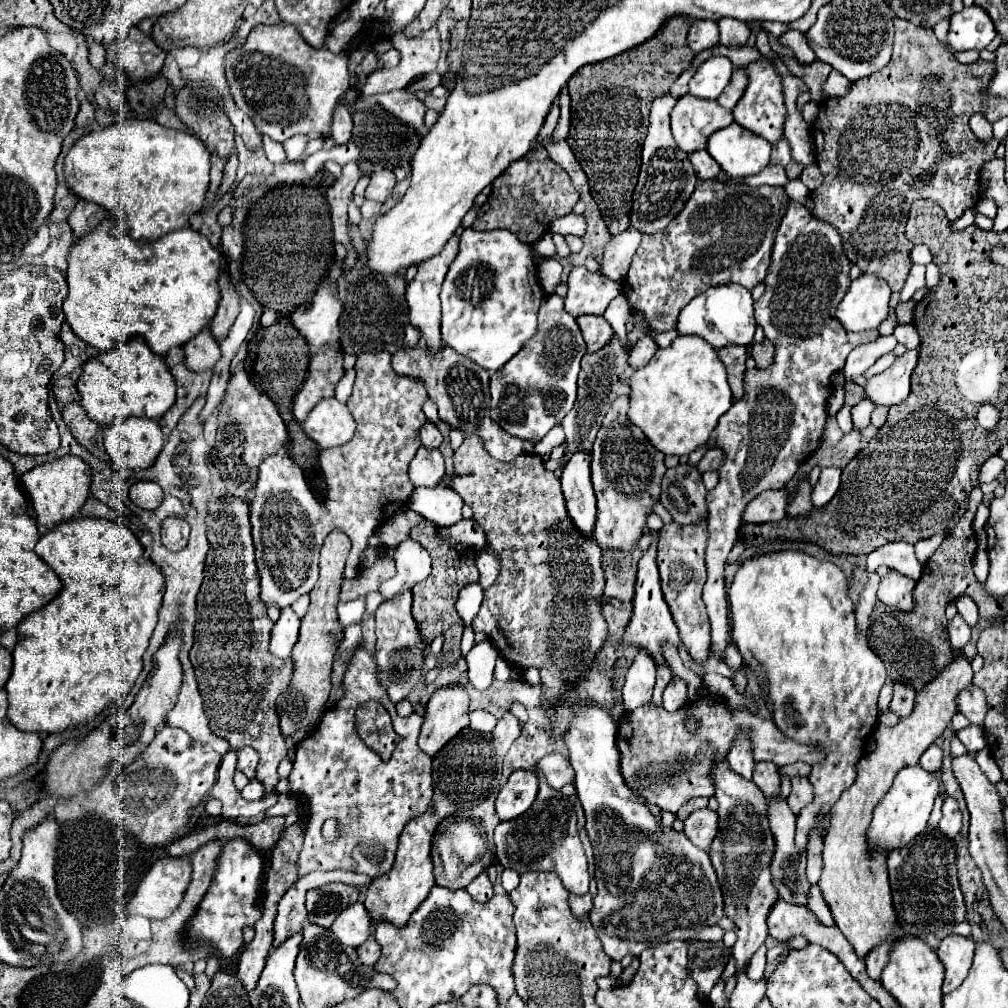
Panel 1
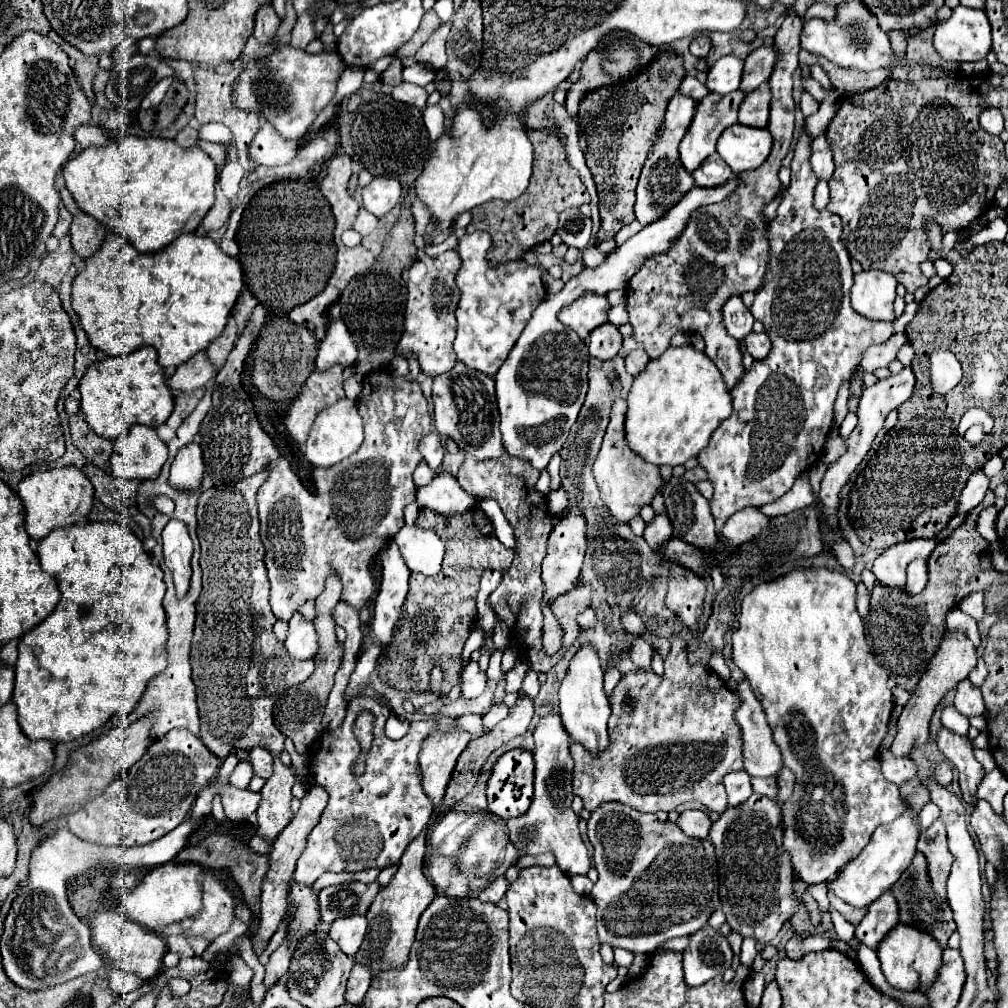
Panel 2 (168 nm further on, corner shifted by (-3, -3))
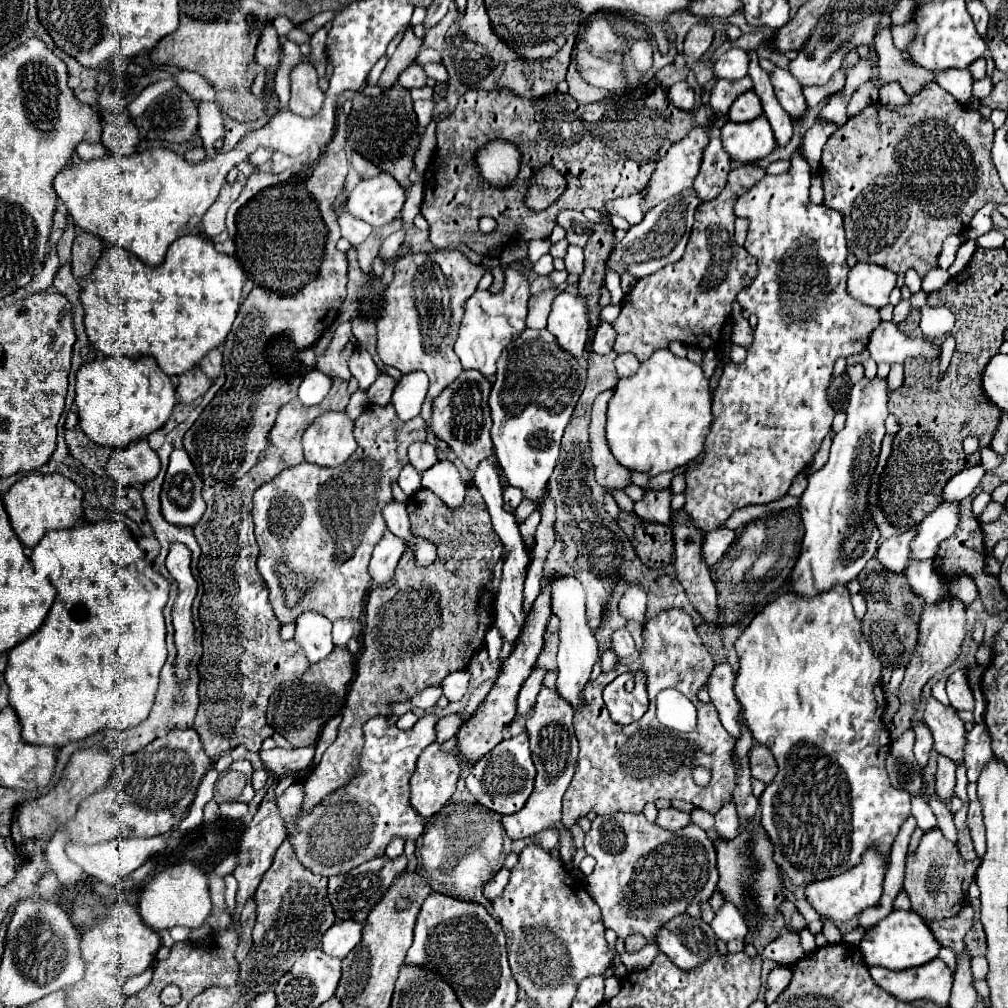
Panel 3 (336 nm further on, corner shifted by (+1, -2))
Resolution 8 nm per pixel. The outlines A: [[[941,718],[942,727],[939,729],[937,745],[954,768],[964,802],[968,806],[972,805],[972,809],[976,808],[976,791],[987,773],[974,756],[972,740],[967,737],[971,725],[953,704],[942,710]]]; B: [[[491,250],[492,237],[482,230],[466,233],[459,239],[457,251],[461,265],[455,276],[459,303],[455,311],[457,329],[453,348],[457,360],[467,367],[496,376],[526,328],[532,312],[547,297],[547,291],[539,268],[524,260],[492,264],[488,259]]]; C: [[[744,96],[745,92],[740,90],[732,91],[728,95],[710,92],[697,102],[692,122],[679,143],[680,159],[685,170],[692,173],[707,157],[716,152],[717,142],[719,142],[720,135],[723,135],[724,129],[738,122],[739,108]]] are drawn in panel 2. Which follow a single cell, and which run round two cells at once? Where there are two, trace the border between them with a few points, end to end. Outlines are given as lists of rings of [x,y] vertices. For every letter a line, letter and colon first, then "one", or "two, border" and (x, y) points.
A: two, border (942, 726), (951, 732), (966, 737)
B: one
C: one

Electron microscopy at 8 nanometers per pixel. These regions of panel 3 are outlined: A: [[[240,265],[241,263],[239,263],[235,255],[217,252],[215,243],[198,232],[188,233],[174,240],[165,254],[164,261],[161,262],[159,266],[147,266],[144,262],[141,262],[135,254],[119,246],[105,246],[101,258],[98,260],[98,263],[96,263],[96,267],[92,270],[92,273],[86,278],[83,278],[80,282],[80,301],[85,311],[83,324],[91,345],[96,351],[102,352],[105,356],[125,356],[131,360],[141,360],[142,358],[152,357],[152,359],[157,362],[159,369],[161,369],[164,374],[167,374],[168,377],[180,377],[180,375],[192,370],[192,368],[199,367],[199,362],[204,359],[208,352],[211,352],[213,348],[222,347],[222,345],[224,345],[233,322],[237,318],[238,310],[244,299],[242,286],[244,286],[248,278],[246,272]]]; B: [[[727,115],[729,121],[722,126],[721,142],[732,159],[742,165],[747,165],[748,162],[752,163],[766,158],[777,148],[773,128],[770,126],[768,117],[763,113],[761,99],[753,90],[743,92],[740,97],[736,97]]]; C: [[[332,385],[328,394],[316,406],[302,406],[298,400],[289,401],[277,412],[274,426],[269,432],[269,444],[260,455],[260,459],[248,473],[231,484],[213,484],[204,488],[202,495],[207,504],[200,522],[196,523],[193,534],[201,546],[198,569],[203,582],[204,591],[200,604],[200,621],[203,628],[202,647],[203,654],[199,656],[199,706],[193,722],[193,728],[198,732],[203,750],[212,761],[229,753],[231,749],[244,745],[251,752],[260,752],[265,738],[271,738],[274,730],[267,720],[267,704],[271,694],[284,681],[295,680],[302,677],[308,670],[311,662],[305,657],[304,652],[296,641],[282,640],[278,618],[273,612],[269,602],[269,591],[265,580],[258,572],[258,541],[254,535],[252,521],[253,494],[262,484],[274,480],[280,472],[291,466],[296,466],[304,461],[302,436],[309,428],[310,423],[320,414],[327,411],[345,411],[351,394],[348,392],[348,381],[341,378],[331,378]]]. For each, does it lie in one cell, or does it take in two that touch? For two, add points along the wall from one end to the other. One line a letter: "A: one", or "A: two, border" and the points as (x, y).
A: one
B: two, border (763, 113), (748, 121), (728, 121)
C: one

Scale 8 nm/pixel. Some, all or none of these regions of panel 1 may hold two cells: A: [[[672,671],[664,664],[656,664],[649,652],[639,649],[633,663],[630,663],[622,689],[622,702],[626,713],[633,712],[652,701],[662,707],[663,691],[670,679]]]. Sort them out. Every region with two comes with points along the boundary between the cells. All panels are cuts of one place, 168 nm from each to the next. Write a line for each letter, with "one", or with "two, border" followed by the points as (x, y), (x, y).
A: two, border (656, 664), (655, 683), (651, 695), (652, 700)

